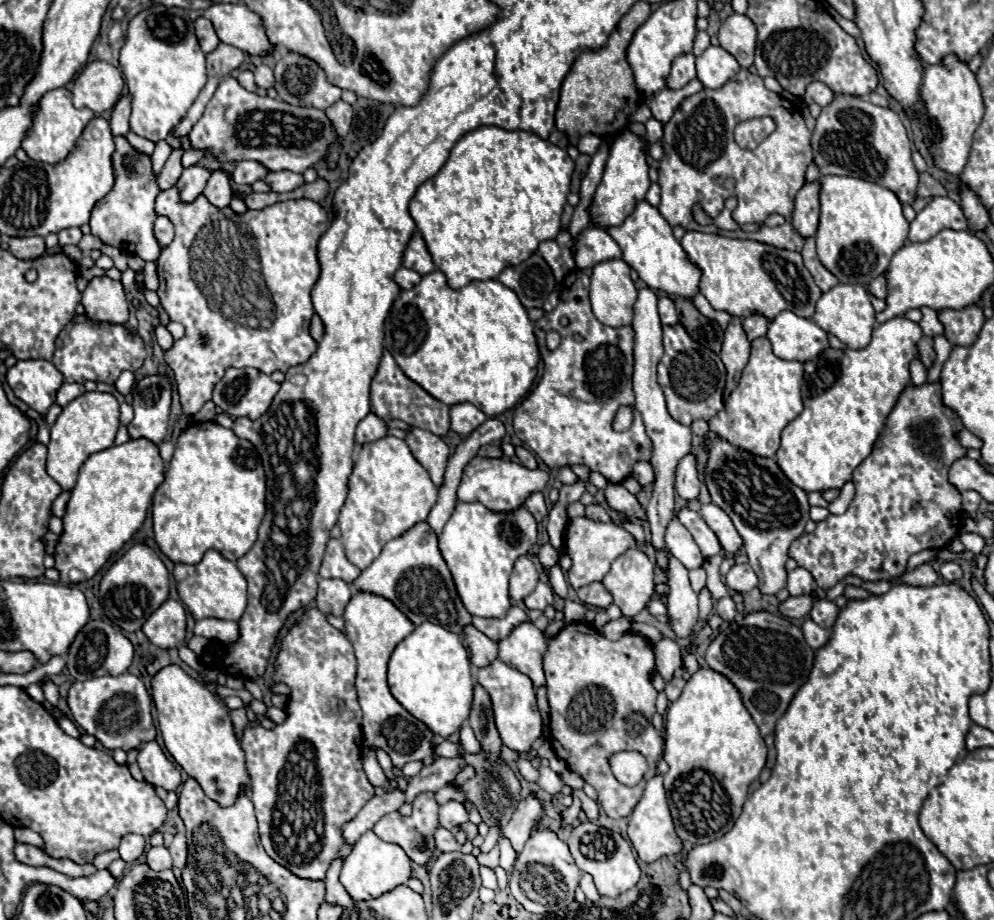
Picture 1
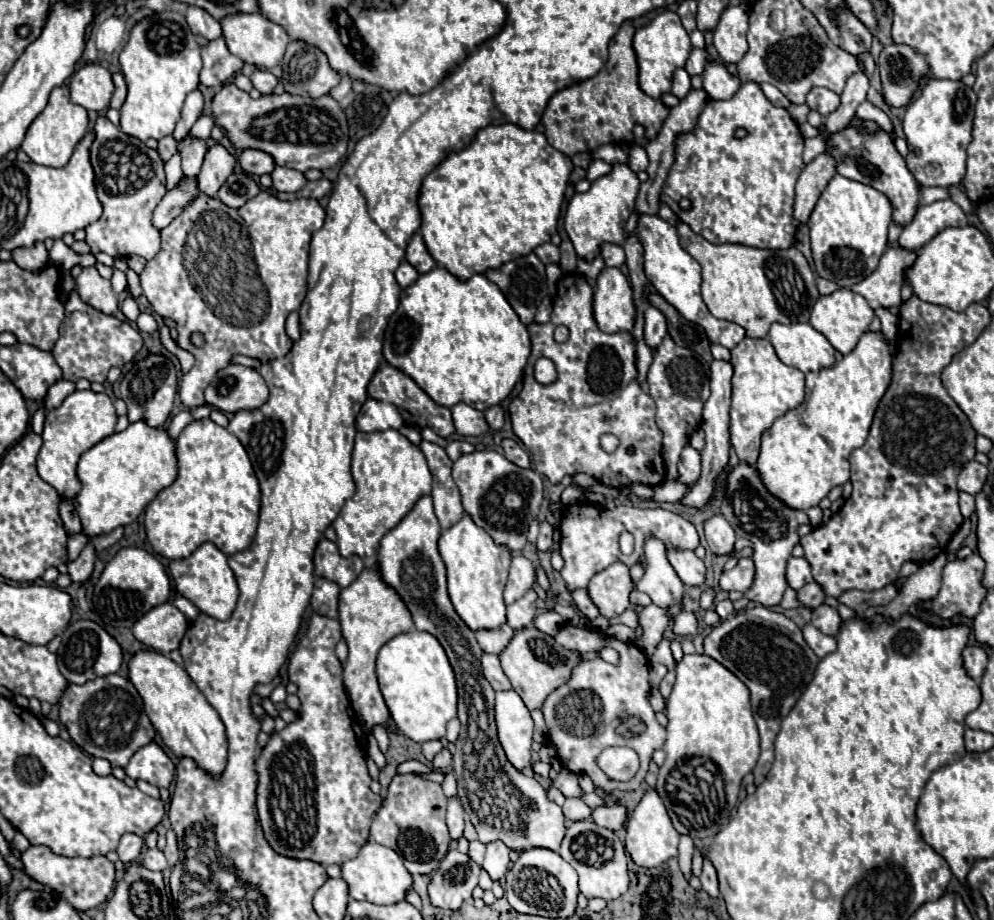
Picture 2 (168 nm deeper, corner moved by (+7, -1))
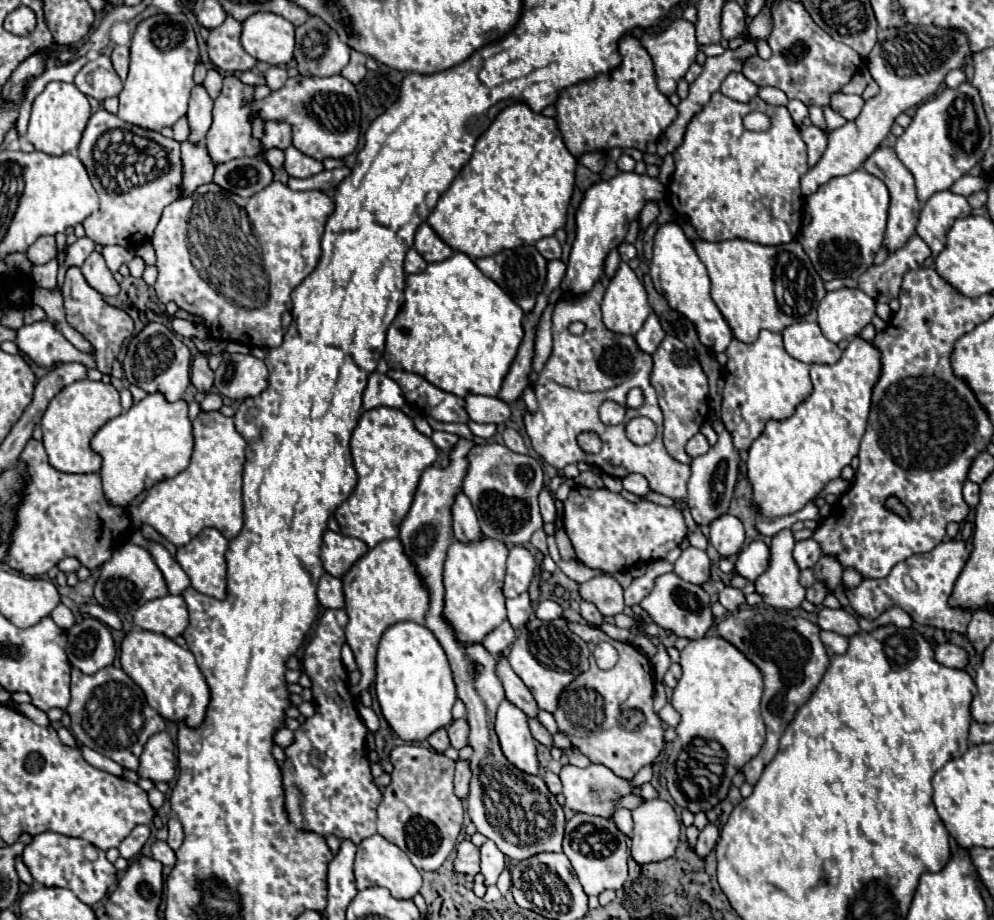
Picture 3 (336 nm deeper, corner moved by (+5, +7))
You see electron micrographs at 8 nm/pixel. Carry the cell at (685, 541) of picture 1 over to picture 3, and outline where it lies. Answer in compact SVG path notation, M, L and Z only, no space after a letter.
M693 546L683 550L675 562L675 574L691 584L705 584L709 580L709 570L709 556L705 554L705 550Z

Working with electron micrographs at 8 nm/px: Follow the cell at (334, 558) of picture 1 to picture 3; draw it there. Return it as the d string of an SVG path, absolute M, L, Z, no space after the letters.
M331 530L325 532L323 536L323 546L321 546L323 568L335 578L341 578L365 552L367 544L357 538L343 536Z

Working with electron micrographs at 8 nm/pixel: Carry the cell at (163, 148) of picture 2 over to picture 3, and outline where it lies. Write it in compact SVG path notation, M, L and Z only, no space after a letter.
M183 116L183 118L173 126L173 138L175 138L177 142L185 142L185 140L189 138L189 134L191 134L189 122L187 122L187 118Z

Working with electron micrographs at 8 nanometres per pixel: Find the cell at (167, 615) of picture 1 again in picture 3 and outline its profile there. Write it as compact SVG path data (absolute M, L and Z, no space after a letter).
M173 594L149 600L133 614L133 624L143 630L165 634L167 638L177 638L187 628L185 606L183 598Z

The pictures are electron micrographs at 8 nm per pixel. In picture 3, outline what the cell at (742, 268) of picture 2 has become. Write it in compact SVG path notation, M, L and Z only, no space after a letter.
M679 218L677 222L693 242L697 256L709 272L713 302L727 320L735 340L751 344L757 340L761 330L783 332L791 324L817 320L817 306L827 292L797 240L783 246L763 246L747 240L725 240L713 244L699 240L685 218Z

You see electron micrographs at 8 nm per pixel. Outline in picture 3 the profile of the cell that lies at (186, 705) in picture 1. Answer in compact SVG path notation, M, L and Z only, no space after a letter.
M135 628L123 636L119 660L121 668L143 690L147 704L163 718L173 722L185 720L187 726L199 726L203 722L209 704L209 686L195 662L195 656L187 648L181 648L163 634Z

